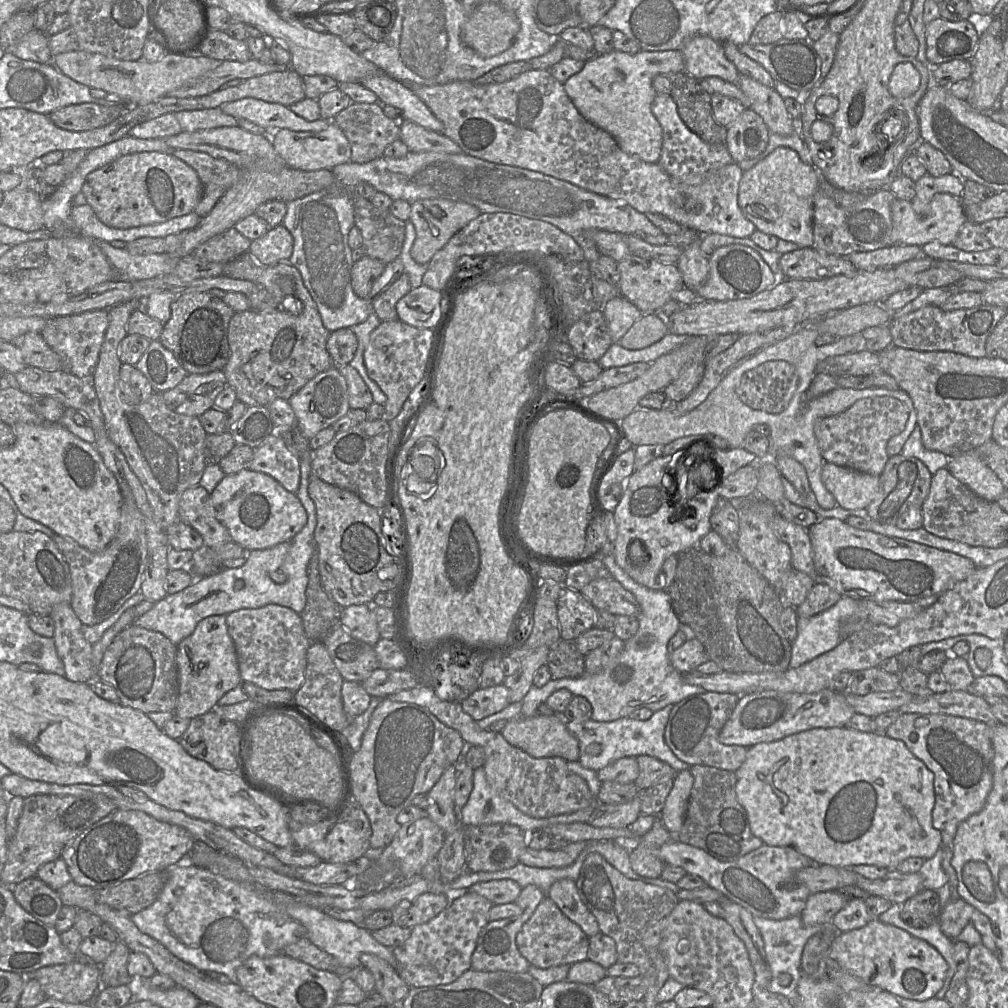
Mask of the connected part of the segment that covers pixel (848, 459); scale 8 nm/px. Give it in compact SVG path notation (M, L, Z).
M889 396L865 397L840 414L818 418L814 433L826 462L879 476L889 458L887 442L904 430L907 419L907 409L900 400Z

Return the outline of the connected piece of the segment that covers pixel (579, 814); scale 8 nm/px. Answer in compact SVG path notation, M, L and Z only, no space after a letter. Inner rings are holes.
M484 768L475 769L473 774L473 789L466 804L458 811L459 820L466 825L489 825L489 824L510 824L520 827L523 831L530 834L537 830L546 829L559 823L587 823L589 817L596 807L588 807L570 814L562 814L545 818L532 818L521 812L510 801L500 796L487 782Z

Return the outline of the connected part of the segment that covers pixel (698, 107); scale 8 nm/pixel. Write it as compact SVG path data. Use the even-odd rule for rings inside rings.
M680 72L671 75L671 93L677 112L684 124L703 141L710 144L725 144L726 126L719 124L713 117L711 95L705 91L698 79Z

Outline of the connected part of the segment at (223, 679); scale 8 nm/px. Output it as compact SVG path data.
M213 615L201 620L194 632L177 645L176 662L179 694L173 712L180 718L192 719L213 710L225 693L242 683L226 615Z

